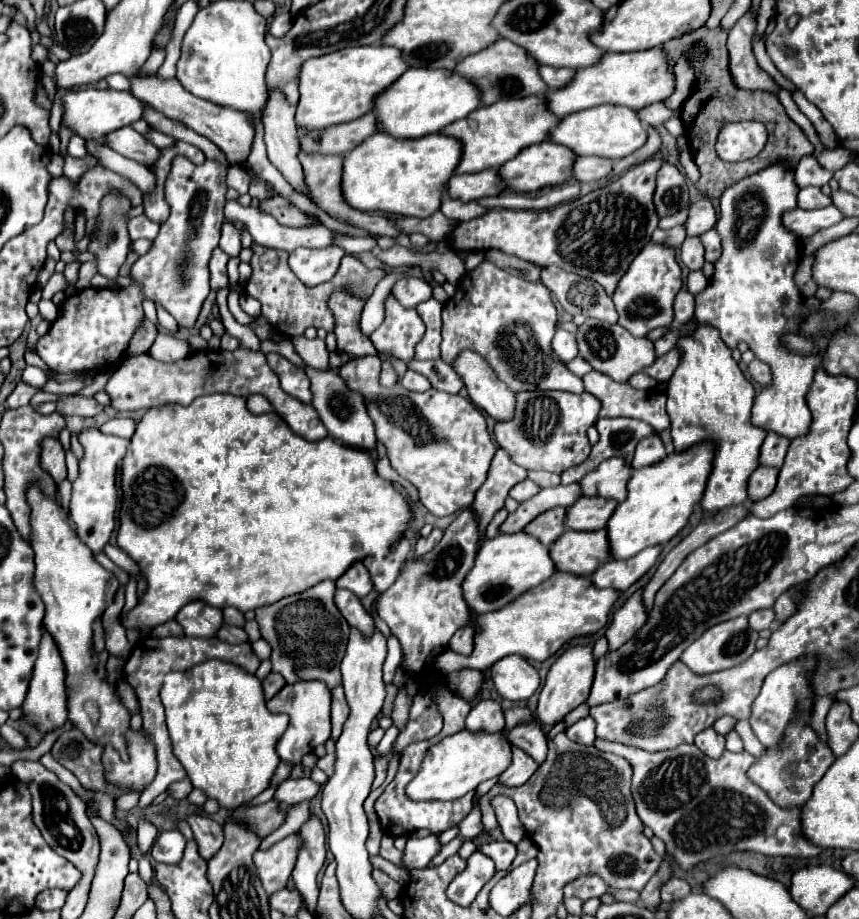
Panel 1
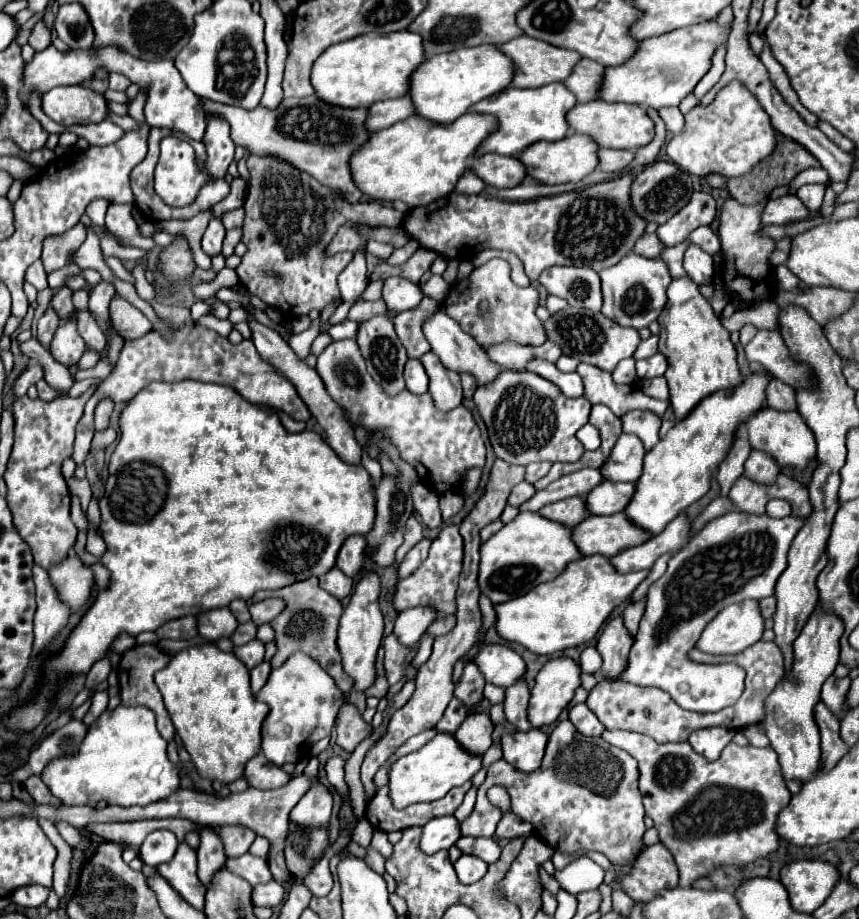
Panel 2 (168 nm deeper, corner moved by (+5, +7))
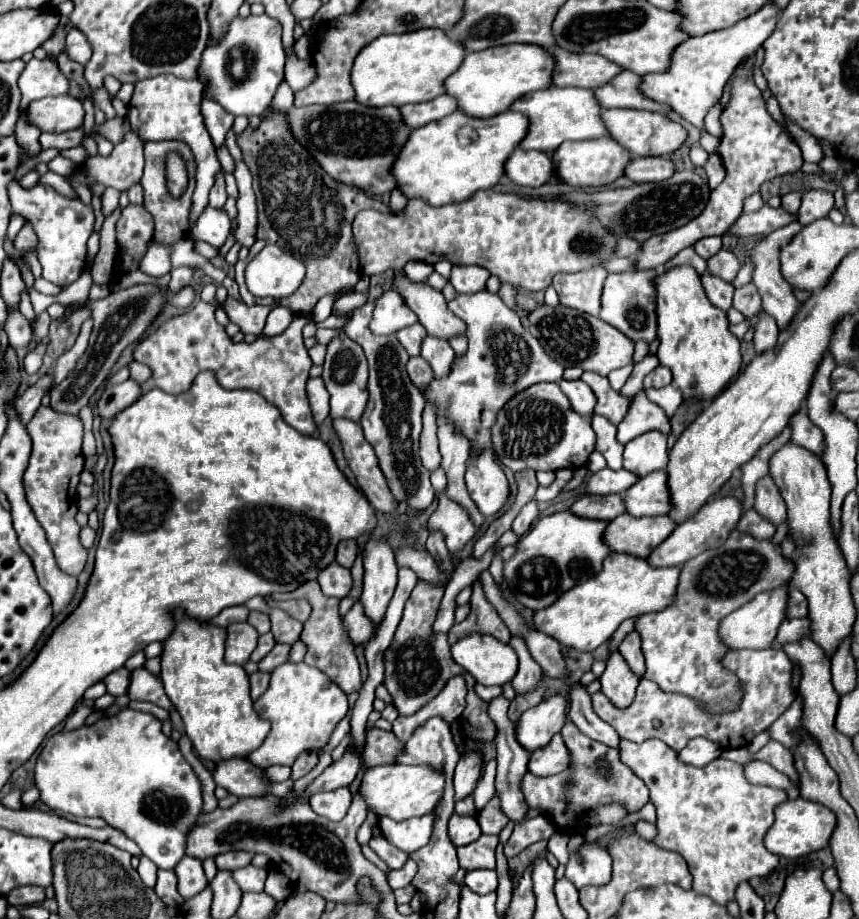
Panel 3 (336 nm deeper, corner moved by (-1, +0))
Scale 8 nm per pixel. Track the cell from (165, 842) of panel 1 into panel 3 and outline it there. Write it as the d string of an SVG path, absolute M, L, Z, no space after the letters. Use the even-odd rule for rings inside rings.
M125 708L115 716L103 716L93 726L81 726L71 732L59 730L47 738L35 764L35 786L41 800L51 810L103 818L109 826L131 838L157 868L165 870L171 870L185 856L187 834L203 810L201 782L181 754L177 742L163 734L161 722L153 714L131 708Z

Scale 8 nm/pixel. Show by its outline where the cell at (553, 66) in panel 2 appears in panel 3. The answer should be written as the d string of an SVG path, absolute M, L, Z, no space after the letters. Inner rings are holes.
M559 46L551 48L551 54L557 58L553 84L555 86L577 86L577 88L601 88L609 84L619 72L621 66L601 58L601 54L573 54L561 50Z

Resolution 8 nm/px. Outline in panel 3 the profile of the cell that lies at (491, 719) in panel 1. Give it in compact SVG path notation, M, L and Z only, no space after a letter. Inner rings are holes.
M469 750L461 756L455 768L455 802L467 798L475 790L477 780L481 776L481 768L483 768L481 754Z

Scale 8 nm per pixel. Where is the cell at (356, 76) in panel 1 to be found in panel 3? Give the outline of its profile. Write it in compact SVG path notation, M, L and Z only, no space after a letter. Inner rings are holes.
M437 28L381 36L373 44L365 46L355 58L351 76L355 100L365 106L405 106L429 102L445 94L445 76L453 74L465 56L465 46L461 46L461 42L451 42L451 38Z

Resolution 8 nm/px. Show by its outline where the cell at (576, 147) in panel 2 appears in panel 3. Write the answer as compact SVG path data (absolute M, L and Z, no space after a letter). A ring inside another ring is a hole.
M601 136L595 140L581 140L581 142L563 142L553 152L553 164L557 176L571 184L571 186L607 186L615 182L621 176L621 170L629 164L629 150L625 150L621 144L617 144L611 136Z

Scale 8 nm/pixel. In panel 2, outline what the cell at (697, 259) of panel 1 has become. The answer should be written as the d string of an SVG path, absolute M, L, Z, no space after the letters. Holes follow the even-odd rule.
M691 243L685 251L685 259L683 259L683 267L687 271L687 275L697 283L709 283L713 281L715 275L715 267L713 267L713 257L707 255L705 251L701 251L701 247L697 247L695 243Z

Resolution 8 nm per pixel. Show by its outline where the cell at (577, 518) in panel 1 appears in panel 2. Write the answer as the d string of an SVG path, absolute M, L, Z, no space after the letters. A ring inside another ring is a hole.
M599 483L587 497L585 507L589 515L621 513L635 491L635 483Z

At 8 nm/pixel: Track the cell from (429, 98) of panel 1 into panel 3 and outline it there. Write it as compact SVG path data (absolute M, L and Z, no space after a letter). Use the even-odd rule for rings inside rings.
M505 44L487 48L481 52L471 52L461 68L445 80L447 94L459 100L459 110L475 118L491 118L501 112L507 112L509 106L535 90L549 88L553 82L555 58L543 46L529 44Z

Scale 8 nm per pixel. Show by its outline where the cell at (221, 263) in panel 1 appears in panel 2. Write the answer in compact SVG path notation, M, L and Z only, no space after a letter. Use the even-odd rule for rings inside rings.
M211 219L211 223L205 229L205 235L201 239L201 247L209 257L215 257L221 253L223 247L223 239L225 239L225 227L219 219Z

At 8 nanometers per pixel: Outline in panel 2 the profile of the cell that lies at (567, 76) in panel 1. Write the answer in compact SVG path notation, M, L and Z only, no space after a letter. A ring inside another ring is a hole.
M581 59L573 67L571 75L563 81L563 85L571 93L575 93L579 103L587 103L587 101L595 99L595 91L599 87L599 79L603 75L603 69L605 69L603 65L599 65L599 63L591 61L591 59Z

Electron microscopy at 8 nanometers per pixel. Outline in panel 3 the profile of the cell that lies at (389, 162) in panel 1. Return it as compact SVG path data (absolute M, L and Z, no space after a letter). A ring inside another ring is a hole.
M459 110L411 132L393 174L407 198L419 198L429 206L445 206L469 200L477 190L491 190L505 174L505 162L525 138L529 128L521 112L507 110L493 118L469 118Z

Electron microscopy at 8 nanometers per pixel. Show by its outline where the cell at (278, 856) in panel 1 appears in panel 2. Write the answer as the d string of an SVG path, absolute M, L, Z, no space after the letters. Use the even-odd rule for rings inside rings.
M245 853L241 857L235 857L229 861L229 867L233 873L241 875L243 879L247 879L251 885L259 885L259 883L269 883L271 871L269 871L269 863L263 857L255 857L251 853Z

